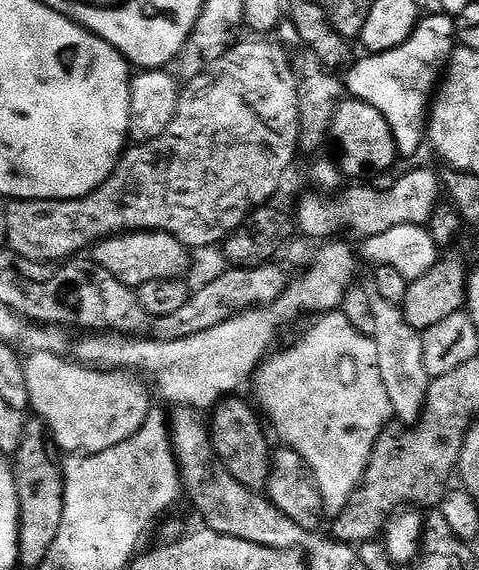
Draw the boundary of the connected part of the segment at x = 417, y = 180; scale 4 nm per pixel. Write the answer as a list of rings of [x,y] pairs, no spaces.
[[[408,171],[393,187],[379,191],[376,187],[352,187],[336,194],[308,195],[294,210],[294,222],[302,236],[310,235],[319,241],[328,241],[339,231],[361,231],[361,236],[386,233],[394,225],[427,224],[437,210],[436,198],[442,195],[442,179],[432,171]]]

